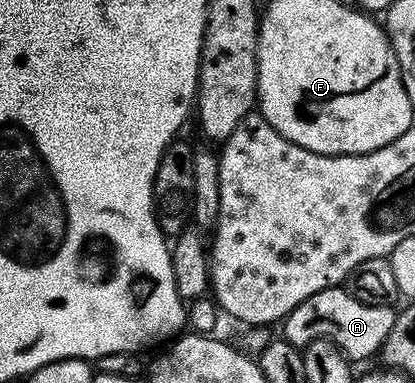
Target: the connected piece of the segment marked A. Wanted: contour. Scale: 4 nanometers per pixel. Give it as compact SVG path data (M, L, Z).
M344 286L328 287L303 301L283 320L283 337L291 345L302 349L316 339L328 339L350 361L369 359L380 352L383 341L391 333L397 320L397 311L392 306L365 304L359 301Z

